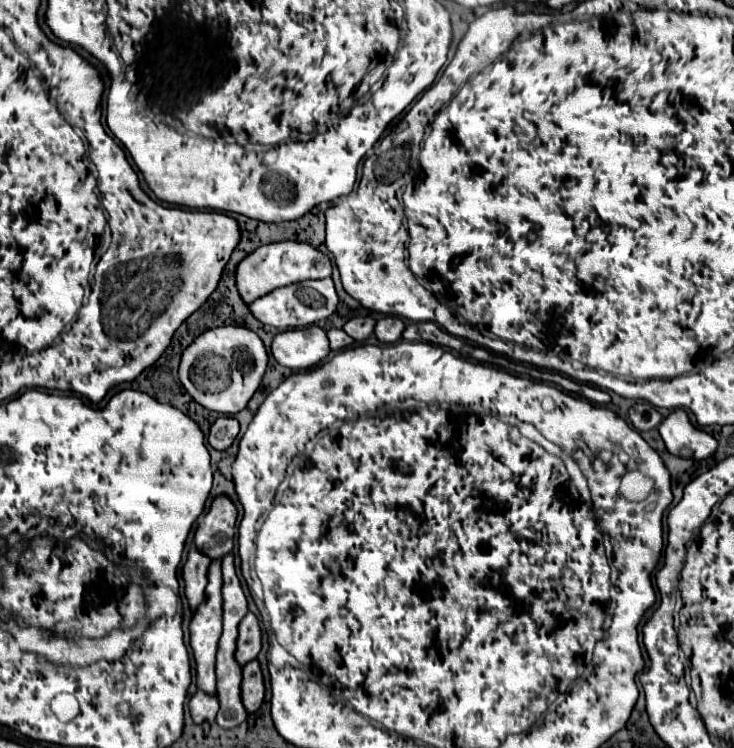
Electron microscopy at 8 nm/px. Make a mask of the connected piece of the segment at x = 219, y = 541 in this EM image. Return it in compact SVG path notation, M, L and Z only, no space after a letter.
M228 495L214 497L210 511L200 519L196 529L196 547L208 557L224 557L234 547L238 509Z

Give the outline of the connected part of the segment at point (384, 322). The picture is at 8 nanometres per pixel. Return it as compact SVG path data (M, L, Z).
M382 317L378 323L376 323L376 329L374 329L374 335L378 337L378 341L382 343L396 343L402 339L402 333L404 333L406 325L402 319L398 317Z

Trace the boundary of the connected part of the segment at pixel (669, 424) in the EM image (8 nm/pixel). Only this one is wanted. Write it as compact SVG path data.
M672 411L658 429L666 449L676 457L690 453L690 457L694 459L706 459L718 447L718 441L710 433L690 423L686 411Z

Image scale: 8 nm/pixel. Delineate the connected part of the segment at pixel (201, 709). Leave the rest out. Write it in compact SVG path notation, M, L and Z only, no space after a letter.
M198 691L192 699L190 699L190 715L196 723L208 721L212 723L216 719L220 705L218 705L218 695L208 695L204 691Z

